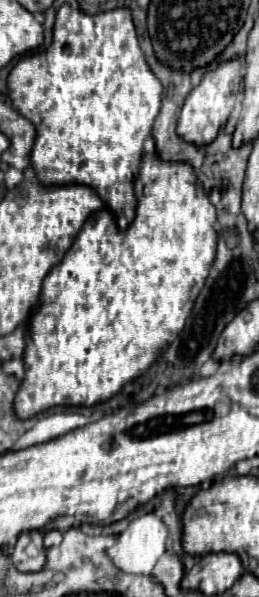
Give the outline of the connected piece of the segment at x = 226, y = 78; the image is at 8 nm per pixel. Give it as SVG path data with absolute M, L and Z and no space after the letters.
M238 58L228 60L218 64L216 70L210 70L204 74L202 82L192 90L192 94L186 98L180 118L178 118L178 128L176 134L180 140L190 142L194 146L206 146L216 140L220 130L224 128L226 120L230 118L234 106L236 106L236 96L240 92L240 82L242 82L242 64Z

